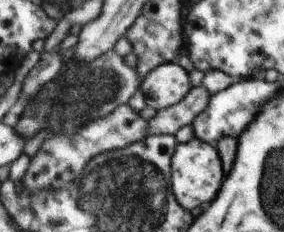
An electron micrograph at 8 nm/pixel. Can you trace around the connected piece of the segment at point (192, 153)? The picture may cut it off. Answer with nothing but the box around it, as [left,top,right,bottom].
[171,137,226,212]

